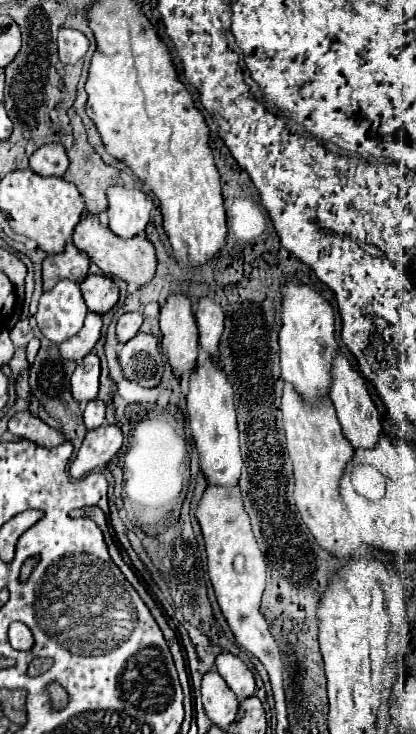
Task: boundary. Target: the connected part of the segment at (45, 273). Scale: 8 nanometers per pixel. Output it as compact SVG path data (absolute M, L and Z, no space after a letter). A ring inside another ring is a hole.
M70 241L64 249L64 253L58 255L48 255L42 263L42 281L44 281L44 291L52 289L60 279L70 279L74 283L80 283L88 275L90 259L84 255L84 251L76 249L74 243Z

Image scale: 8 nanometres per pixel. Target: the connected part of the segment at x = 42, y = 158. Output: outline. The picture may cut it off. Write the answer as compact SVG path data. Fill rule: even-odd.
M60 143L44 145L30 157L30 169L34 169L42 177L64 177L68 167L70 161L66 149Z

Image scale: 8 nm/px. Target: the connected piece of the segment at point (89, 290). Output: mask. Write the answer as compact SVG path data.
M88 275L80 283L80 289L88 311L98 315L108 313L118 303L118 297L120 297L118 285L106 275Z

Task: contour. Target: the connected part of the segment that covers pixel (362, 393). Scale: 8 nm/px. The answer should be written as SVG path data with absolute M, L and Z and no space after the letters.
M338 353L336 355L336 361L334 361L334 367L332 367L332 377L334 377L334 383L332 383L332 403L336 407L336 415L338 415L338 421L342 425L342 431L344 431L344 437L350 441L350 445L356 449L356 447L374 447L376 445L376 439L382 435L382 425L380 425L380 417L378 417L378 411L368 395L368 389L364 385L364 379L358 371L352 369L352 365L348 363L348 359Z

